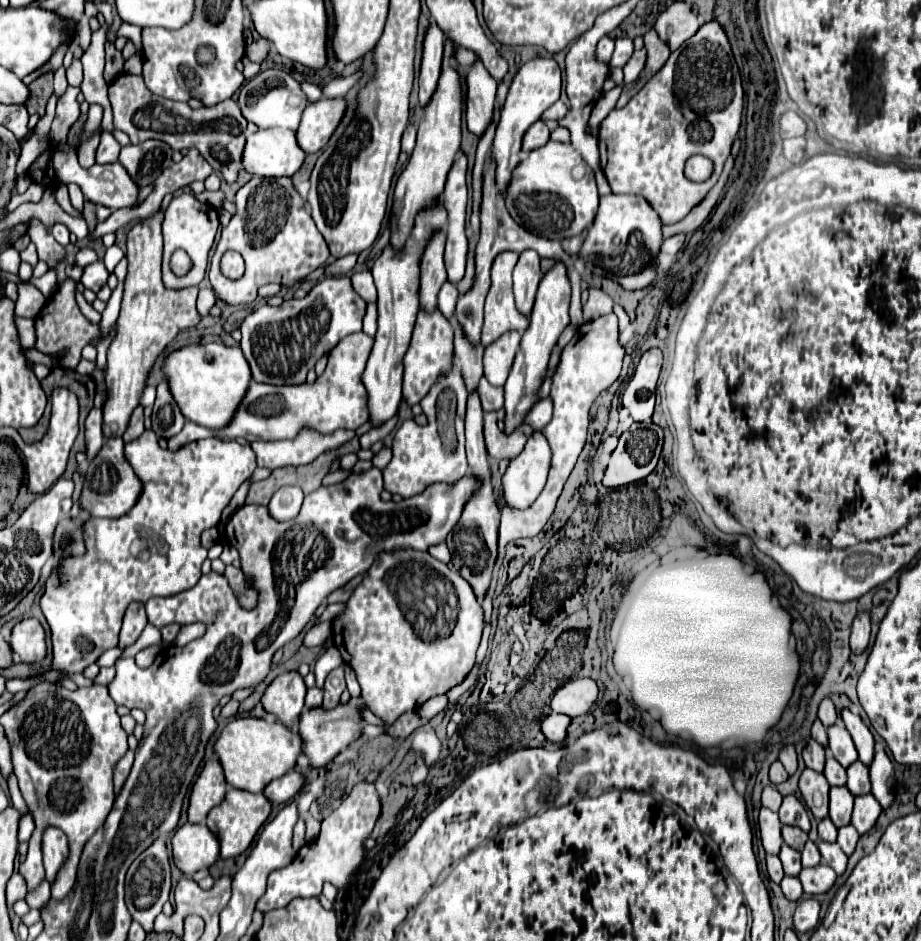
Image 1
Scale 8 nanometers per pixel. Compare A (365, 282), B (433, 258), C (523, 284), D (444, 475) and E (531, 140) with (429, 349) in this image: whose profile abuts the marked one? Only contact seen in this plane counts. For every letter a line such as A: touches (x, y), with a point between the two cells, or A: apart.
A: apart
B: touches (426, 309)
C: apart
D: touches (436, 383)
E: apart

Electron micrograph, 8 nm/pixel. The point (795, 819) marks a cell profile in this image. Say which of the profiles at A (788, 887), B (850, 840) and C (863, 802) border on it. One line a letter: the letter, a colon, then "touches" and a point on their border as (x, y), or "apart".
A: apart
B: apart
C: apart

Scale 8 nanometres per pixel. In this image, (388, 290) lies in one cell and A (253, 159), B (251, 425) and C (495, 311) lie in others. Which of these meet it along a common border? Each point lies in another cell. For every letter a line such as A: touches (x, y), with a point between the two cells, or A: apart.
A: apart
B: touches (363, 382)
C: apart

